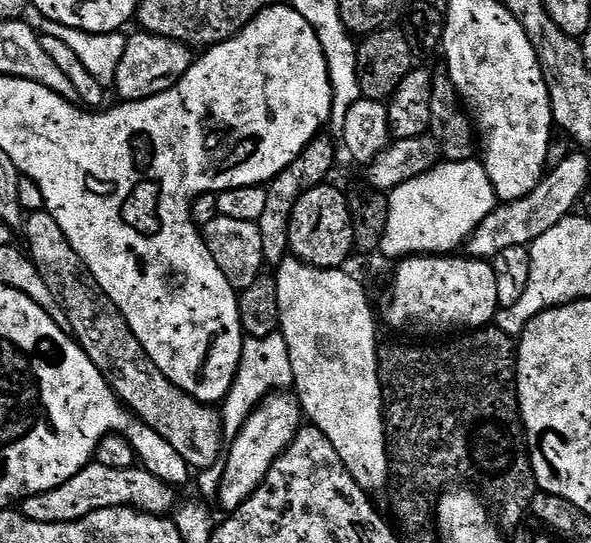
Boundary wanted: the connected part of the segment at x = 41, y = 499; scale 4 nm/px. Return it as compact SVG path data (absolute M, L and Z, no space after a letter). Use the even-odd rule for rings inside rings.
M93 461L74 473L70 481L58 485L58 489L26 497L19 504L18 510L30 521L39 523L77 523L79 519L90 517L90 513L98 513L111 507L131 507L146 515L168 517L177 510L176 495L177 488L154 477L154 473L139 465L130 469L106 469L106 465Z

